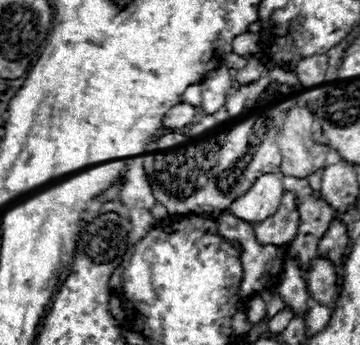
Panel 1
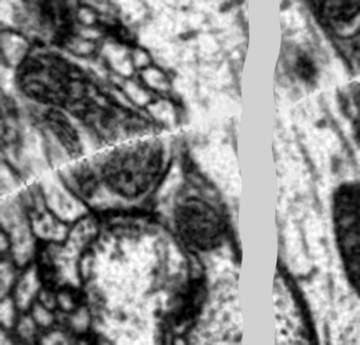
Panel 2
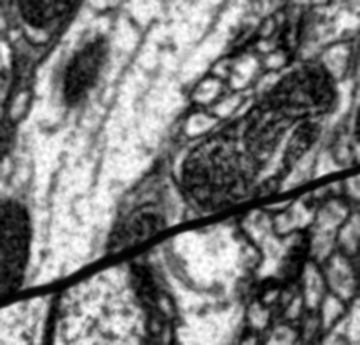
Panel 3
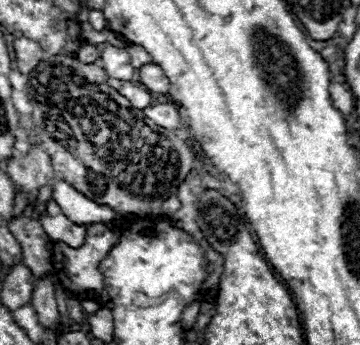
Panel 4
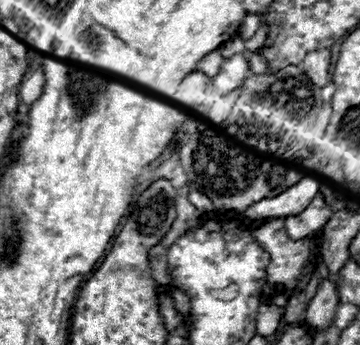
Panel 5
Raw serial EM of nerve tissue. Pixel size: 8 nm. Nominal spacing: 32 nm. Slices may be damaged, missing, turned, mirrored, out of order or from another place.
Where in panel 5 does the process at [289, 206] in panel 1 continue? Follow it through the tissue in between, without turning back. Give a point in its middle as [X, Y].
[316, 216]

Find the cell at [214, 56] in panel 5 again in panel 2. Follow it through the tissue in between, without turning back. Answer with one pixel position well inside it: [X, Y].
[139, 57]

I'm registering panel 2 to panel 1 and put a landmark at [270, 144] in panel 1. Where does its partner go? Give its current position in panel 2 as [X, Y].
[56, 140]

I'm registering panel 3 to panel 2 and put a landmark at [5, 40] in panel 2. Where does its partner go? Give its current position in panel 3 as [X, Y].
[345, 49]

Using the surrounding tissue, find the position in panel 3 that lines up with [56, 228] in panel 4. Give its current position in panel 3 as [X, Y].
[300, 217]

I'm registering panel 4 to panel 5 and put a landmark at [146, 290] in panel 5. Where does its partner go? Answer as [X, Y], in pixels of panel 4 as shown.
[224, 295]

